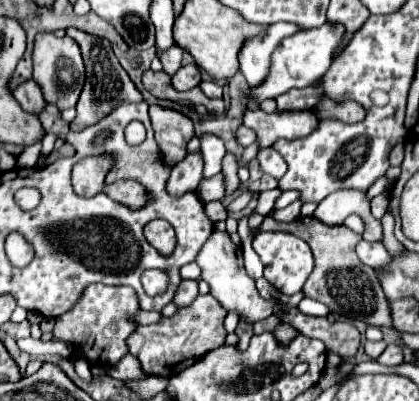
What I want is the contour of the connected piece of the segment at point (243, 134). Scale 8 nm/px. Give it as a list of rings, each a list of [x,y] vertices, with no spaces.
[[[241,126],[241,128],[235,132],[235,136],[237,136],[237,144],[243,146],[243,148],[247,148],[249,144],[255,142],[255,132],[251,132],[251,130],[245,128],[245,126]]]

